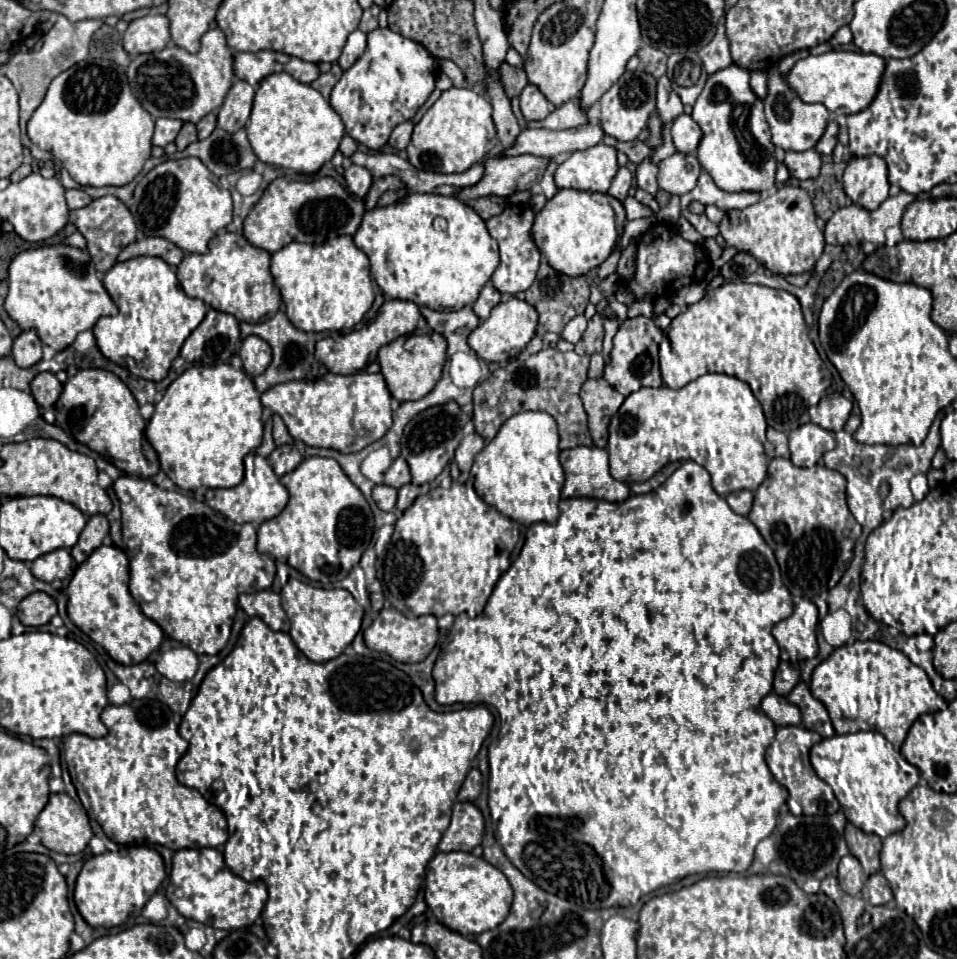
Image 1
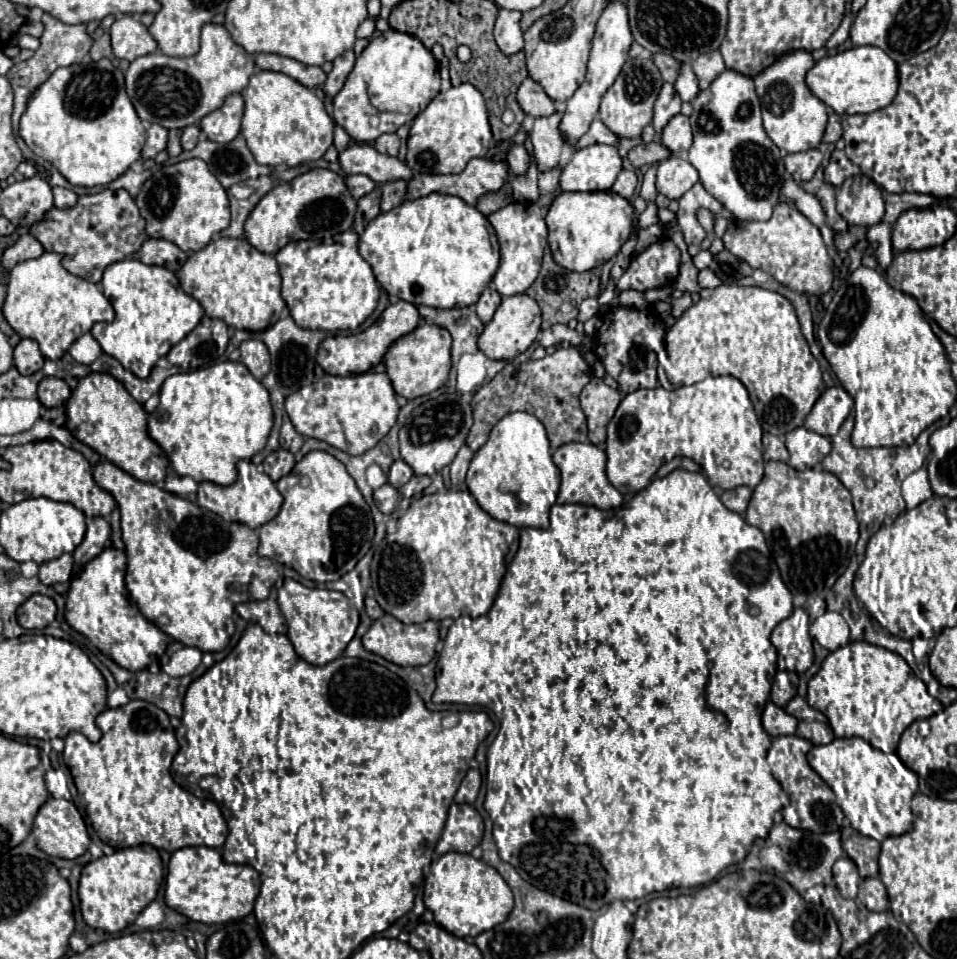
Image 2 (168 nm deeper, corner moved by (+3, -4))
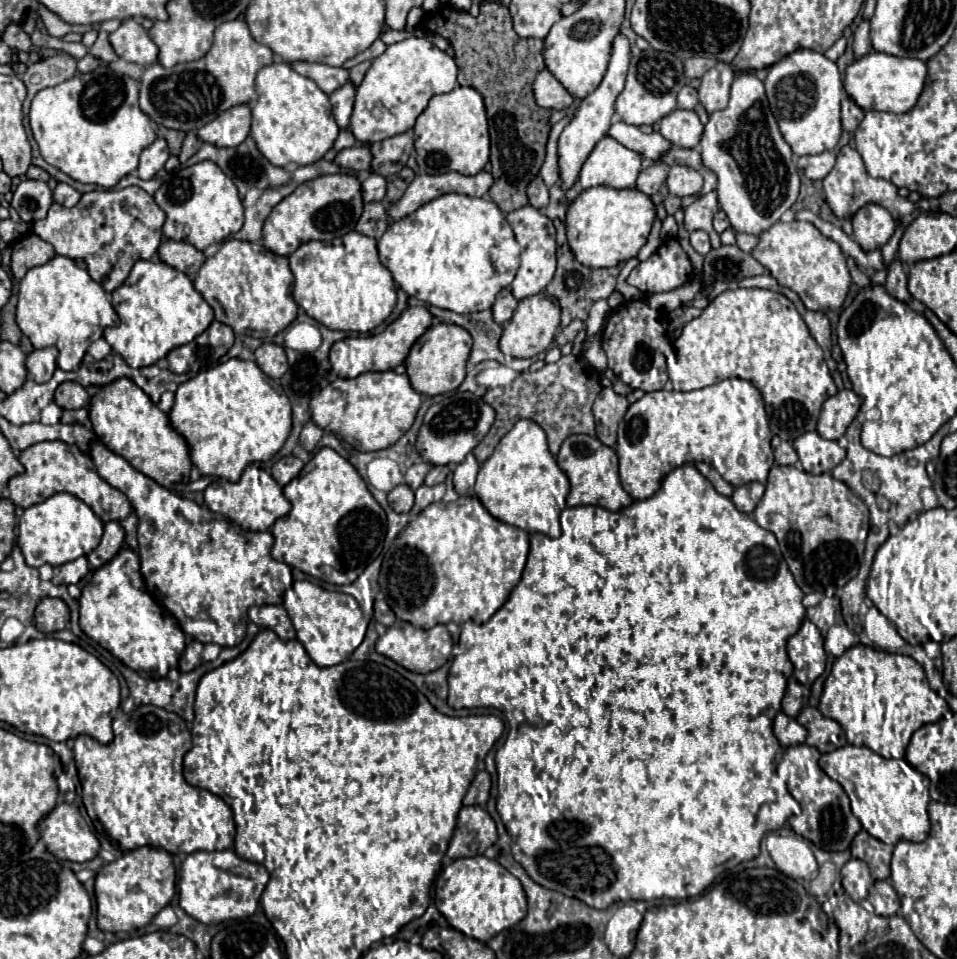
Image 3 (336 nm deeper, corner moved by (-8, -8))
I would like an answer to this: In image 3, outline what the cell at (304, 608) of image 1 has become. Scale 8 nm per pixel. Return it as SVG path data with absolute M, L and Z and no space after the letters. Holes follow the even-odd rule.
M308 580L294 582L284 594L284 608L296 628L298 640L318 666L336 666L344 662L364 640L368 622L358 602L344 592L328 592Z

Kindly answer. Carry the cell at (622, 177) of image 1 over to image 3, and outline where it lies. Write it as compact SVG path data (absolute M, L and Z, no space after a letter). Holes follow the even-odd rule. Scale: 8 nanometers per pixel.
M654 162L650 168L642 170L638 180L636 180L636 188L648 196L656 194L658 188L666 182L666 176L668 176L668 170L670 166L668 164L662 164L662 162Z

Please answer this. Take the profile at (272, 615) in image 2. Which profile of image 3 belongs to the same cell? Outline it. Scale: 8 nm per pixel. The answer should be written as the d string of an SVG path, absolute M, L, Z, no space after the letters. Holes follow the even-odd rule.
M252 606L248 610L248 616L256 626L274 630L280 640L296 638L296 630L284 606Z

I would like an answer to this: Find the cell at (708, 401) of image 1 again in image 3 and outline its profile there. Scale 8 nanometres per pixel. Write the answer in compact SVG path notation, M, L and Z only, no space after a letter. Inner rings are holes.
M728 378L692 392L646 392L638 402L630 404L624 420L618 426L616 454L620 460L620 480L624 490L634 500L646 500L660 488L660 480L674 468L690 462L706 462L712 464L718 470L718 474L734 488L740 488L750 482L766 484L768 472L774 464L770 438L772 434L768 428L764 400L758 388L748 380Z

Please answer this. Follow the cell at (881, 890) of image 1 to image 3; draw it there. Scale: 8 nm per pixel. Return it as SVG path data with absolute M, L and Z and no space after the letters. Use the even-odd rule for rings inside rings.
M888 880L874 882L868 892L868 900L880 916L894 916L900 912L900 898Z

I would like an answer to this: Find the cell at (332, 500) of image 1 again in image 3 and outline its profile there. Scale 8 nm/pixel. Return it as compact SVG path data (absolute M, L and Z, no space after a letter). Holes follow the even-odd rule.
M332 448L318 450L304 466L304 470L288 486L284 486L284 496L290 500L292 510L272 526L272 558L276 558L278 562L284 562L330 584L352 584L380 554L386 536L386 514L372 498L366 482L360 478L356 468Z

